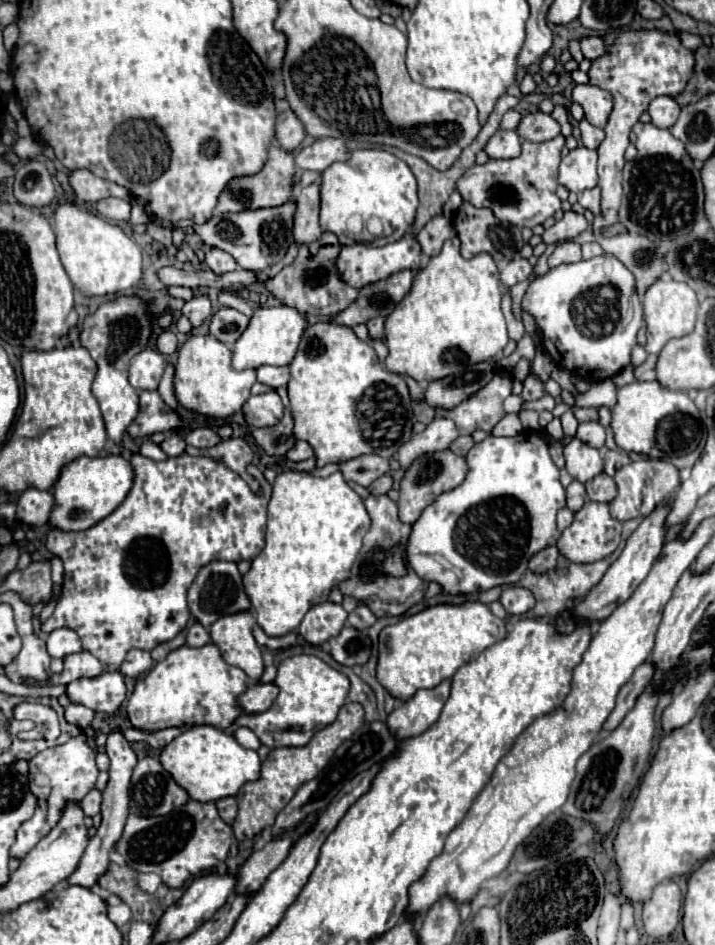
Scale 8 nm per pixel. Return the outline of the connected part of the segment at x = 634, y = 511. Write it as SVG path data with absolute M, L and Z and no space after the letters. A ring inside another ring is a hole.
M649 458L649 460L631 462L627 466L621 466L613 478L619 488L619 494L615 496L615 500L609 502L609 512L615 520L621 520L621 522L651 514L657 504L669 500L675 494L675 490L679 488L679 470L667 460Z

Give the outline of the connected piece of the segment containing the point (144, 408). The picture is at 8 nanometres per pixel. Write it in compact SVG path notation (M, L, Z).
M141 392L139 396L139 416L131 422L129 434L133 438L145 438L155 432L167 432L185 428L187 422L173 408L169 408L159 392Z

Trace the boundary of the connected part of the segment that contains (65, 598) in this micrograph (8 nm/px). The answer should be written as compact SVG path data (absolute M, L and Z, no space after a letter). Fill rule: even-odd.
M133 454L129 462L135 472L133 488L115 512L89 530L63 532L53 528L47 536L47 550L63 560L65 578L55 612L41 624L41 630L45 634L55 628L75 630L81 638L83 650L97 656L103 670L119 670L131 648L153 650L157 644L173 640L187 626L187 588L195 580L201 566L215 560L235 564L241 560L251 562L265 548L271 484L257 466L249 464L247 472L261 482L263 496L255 496L237 472L209 456L179 454L155 462L141 454Z

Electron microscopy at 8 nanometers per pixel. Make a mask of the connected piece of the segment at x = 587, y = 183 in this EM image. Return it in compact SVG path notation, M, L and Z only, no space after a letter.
M585 146L571 150L559 166L559 184L569 192L581 192L599 184L597 176L597 152Z

